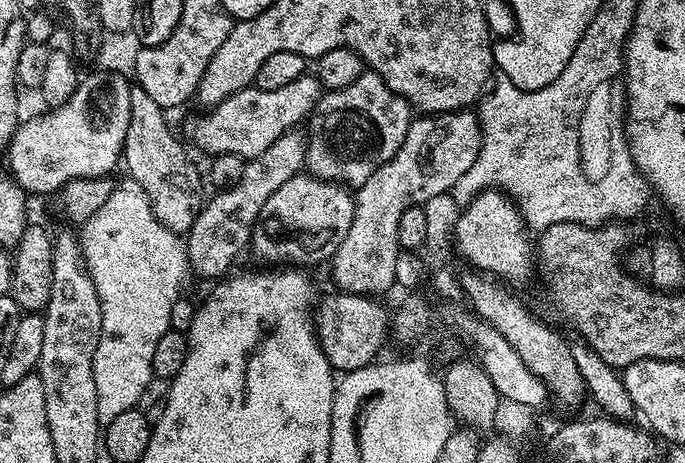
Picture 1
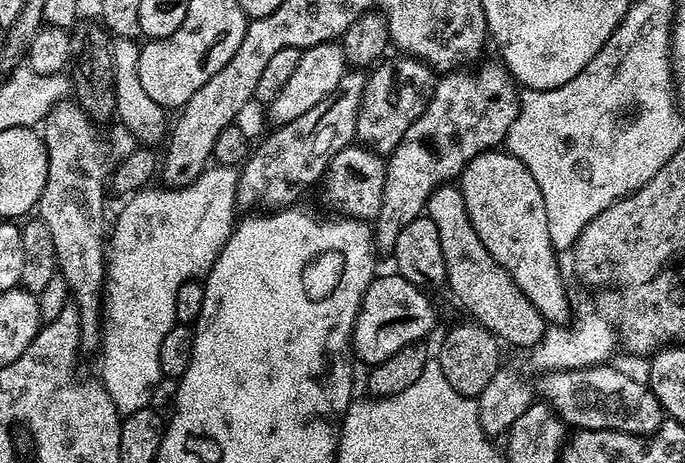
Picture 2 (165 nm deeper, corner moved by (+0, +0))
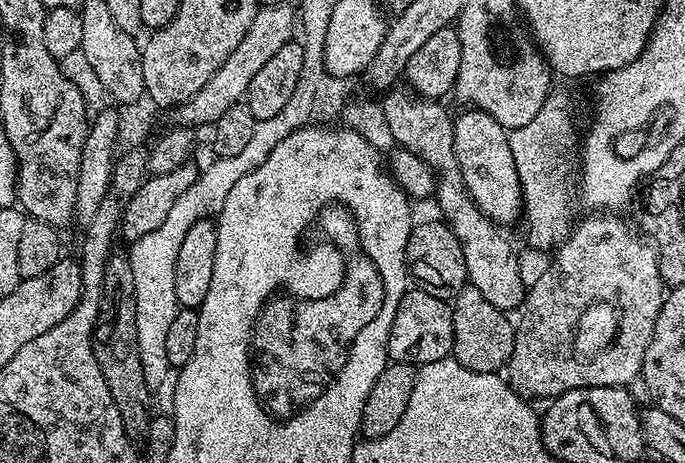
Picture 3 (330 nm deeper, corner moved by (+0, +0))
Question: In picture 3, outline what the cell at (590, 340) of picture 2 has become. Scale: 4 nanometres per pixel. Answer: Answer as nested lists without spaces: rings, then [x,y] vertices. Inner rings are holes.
[[[596,214],[586,219],[577,229],[573,229],[567,237],[555,249],[556,257],[548,264],[548,269],[537,278],[531,281],[526,292],[526,303],[523,305],[524,317],[516,324],[516,337],[514,338],[514,350],[512,357],[506,365],[506,379],[512,388],[522,397],[533,398],[532,396],[548,396],[555,398],[562,393],[575,388],[582,387],[625,387],[631,385],[631,380],[641,375],[644,367],[644,355],[646,346],[654,334],[654,322],[660,313],[660,307],[664,304],[666,285],[660,277],[660,257],[656,255],[656,249],[647,239],[640,240],[641,233],[635,227],[631,228],[624,220],[619,220],[616,214]]]

